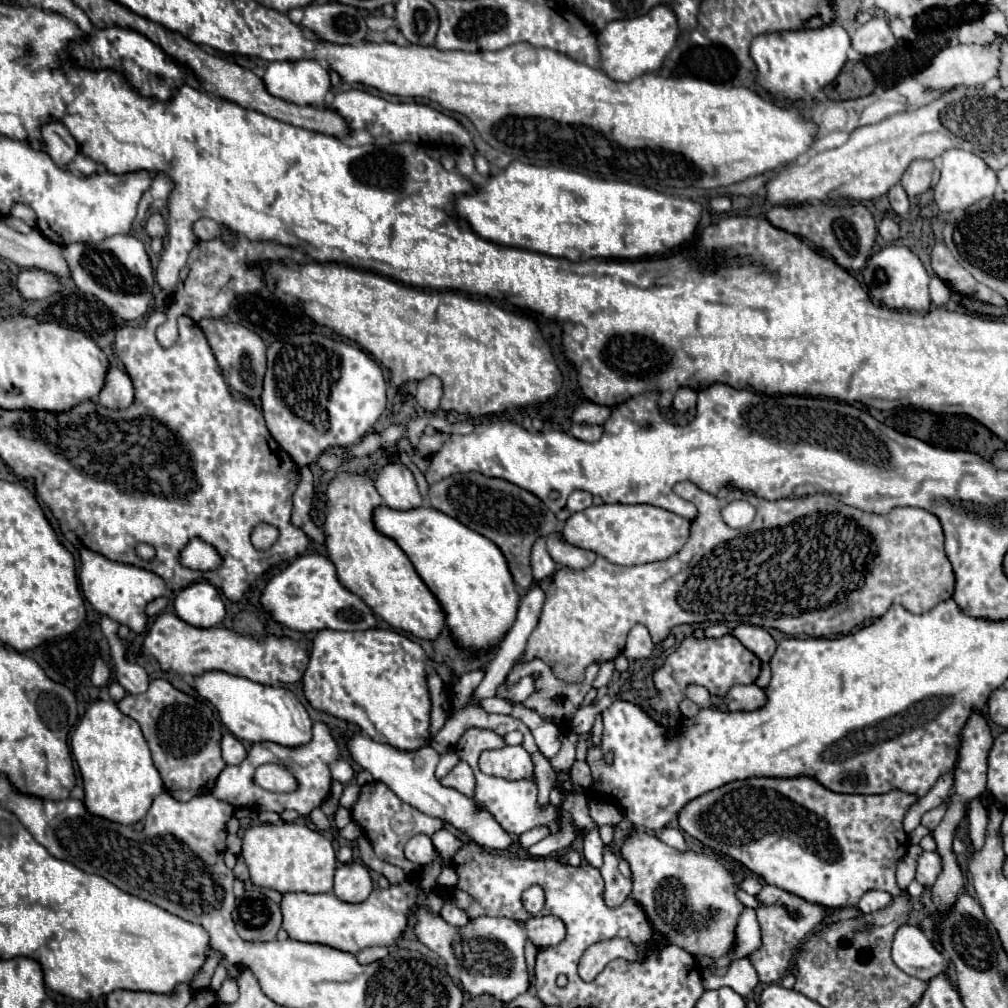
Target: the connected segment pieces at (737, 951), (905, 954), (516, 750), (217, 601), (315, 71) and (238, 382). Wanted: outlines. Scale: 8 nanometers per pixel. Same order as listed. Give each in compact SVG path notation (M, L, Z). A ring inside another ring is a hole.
M746 909L742 915L740 915L740 921L738 921L738 929L736 929L736 943L734 943L734 949L726 955L726 957L720 957L720 959L710 959L707 956L698 955L696 961L700 967L728 967L734 959L740 959L740 957L746 957L750 953L754 953L756 949L760 949L762 945L762 933L760 933L760 923L756 919L756 911L754 909Z
M902 925L898 929L892 945L892 959L904 973L926 983L936 975L946 973L950 965L950 959L934 947L920 927L914 925Z
M502 747L496 751L488 751L480 755L480 769L486 775L518 781L518 779L534 779L534 761L532 755L522 747Z
M206 581L182 589L174 599L174 609L180 619L194 627L216 627L226 615L218 589Z
M316 59L274 61L264 75L266 89L296 105L322 105L330 91L330 73Z
M204 319L198 323L214 351L218 365L222 367L226 383L236 389L238 393L246 395L248 399L260 399L262 395L262 381L266 371L266 345L264 341L252 333L250 329L238 323L224 323L220 319Z

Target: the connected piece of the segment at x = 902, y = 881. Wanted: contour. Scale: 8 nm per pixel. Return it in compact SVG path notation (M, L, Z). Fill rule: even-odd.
M910 845L906 857L898 863L896 877L898 877L898 885L902 889L906 889L910 885L910 881L914 879L914 875L916 875L916 861L918 861L920 855L922 855L922 847L920 845Z

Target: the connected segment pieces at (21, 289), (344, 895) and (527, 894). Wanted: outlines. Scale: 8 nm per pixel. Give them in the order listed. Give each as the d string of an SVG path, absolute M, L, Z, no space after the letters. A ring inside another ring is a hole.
M24 269L16 279L18 293L28 301L46 299L52 293L56 293L58 287L60 287L60 279L40 269Z
M346 863L336 869L334 893L346 903L362 903L372 893L372 879L362 863Z
M532 885L528 887L524 893L522 893L522 903L524 903L524 909L532 915L538 915L544 907L544 891L538 887L538 885Z

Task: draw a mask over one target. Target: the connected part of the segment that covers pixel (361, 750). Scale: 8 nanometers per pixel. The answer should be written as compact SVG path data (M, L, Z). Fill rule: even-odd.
M360 733L360 735L354 735L354 737L348 739L348 751L352 753L354 761L360 767L370 771L376 781L386 783L404 803L420 809L422 813L426 813L430 817L442 819L444 823L448 823L454 829L468 835L472 841L476 841L484 849L508 851L510 847L514 847L516 841L510 837L510 833L506 833L498 825L498 821L490 815L490 811L486 807L482 807L476 799L470 799L470 797L462 795L460 791L444 787L434 777L434 769L436 769L436 765L440 761L440 755L430 745L426 745L426 747L422 747L418 751L400 751L400 749L394 749L390 745L376 743L370 737Z

